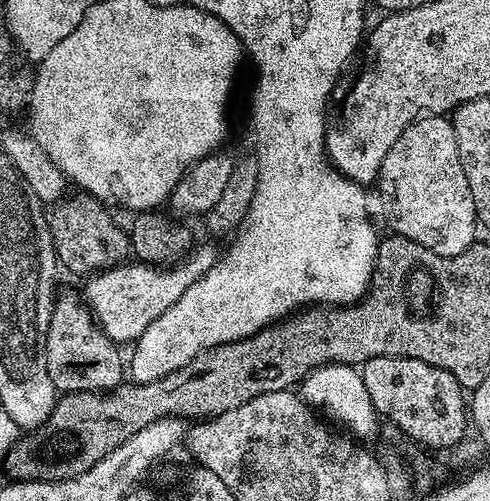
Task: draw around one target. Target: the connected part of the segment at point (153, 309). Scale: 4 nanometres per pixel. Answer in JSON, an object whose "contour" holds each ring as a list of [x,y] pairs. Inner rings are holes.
{"contour":[[[207,246],[201,247],[200,250],[194,250],[192,249],[186,255],[188,258],[184,262],[176,261],[171,264],[176,264],[176,266],[171,266],[168,270],[154,270],[153,267],[147,266],[151,264],[143,260],[128,260],[121,266],[100,270],[98,274],[88,277],[86,279],[87,298],[85,297],[85,302],[95,321],[105,332],[105,336],[116,344],[134,343],[135,339],[141,336],[141,332],[145,332],[145,328],[149,328],[149,324],[153,324],[153,320],[157,320],[157,316],[161,316],[161,312],[165,312],[165,308],[169,308],[176,302],[181,296],[181,292],[185,292],[185,288],[189,288],[189,284],[193,284],[205,272],[209,272],[209,268],[217,260],[217,254],[214,254]]]}

